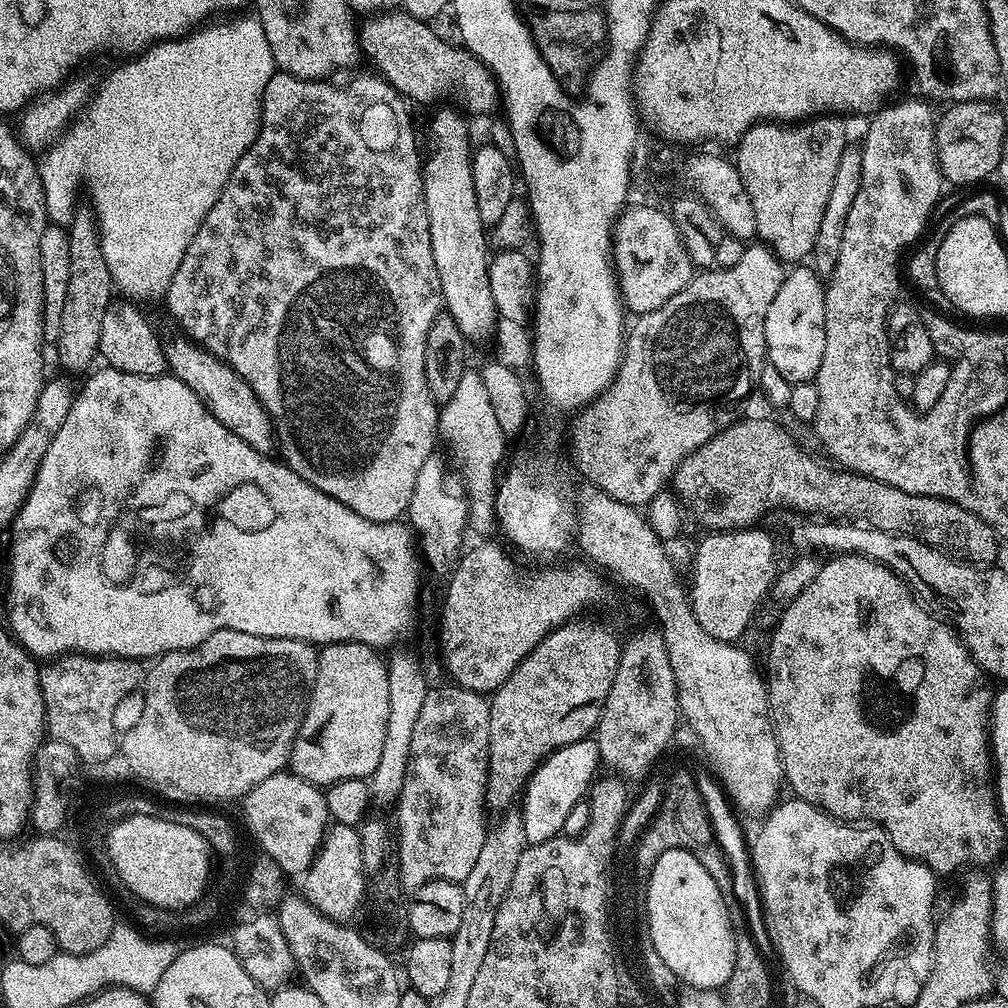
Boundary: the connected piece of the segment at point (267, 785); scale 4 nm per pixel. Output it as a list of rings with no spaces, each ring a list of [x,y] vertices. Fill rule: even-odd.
[[[291,771],[276,772],[266,782],[258,782],[254,790],[250,790],[242,801],[244,807],[244,820],[252,831],[254,839],[260,843],[259,851],[263,855],[274,858],[285,874],[302,874],[314,862],[324,840],[324,834],[330,827],[330,817],[326,810],[326,798],[317,785],[306,782],[300,776],[292,775]]]

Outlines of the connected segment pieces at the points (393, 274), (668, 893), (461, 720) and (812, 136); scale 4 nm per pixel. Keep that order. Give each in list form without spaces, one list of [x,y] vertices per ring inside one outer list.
[[[273,71],[262,98],[260,133],[250,150],[238,158],[218,202],[210,206],[210,214],[206,214],[202,226],[198,226],[198,234],[194,234],[182,258],[182,266],[178,266],[178,274],[174,274],[174,282],[170,282],[166,305],[187,339],[230,365],[248,383],[250,390],[258,394],[262,406],[272,417],[279,447],[284,447],[283,463],[294,470],[294,474],[306,478],[310,486],[318,486],[322,494],[330,494],[330,498],[342,502],[342,506],[350,506],[354,514],[362,514],[362,518],[370,522],[390,522],[399,521],[407,513],[414,482],[418,482],[418,470],[422,470],[422,462],[433,455],[436,440],[438,444],[438,404],[428,404],[420,360],[424,360],[424,332],[430,334],[432,312],[436,312],[436,304],[444,308],[444,295],[430,246],[422,155],[416,149],[409,105],[387,80],[375,79],[356,80],[345,88],[335,88],[328,84],[332,82],[297,80],[286,72]]]
[[[666,850],[646,883],[648,889],[647,939],[652,940],[658,955],[668,966],[681,985],[690,988],[718,988],[730,978],[736,961],[736,943],[732,933],[732,923],[728,917],[728,907],[706,866],[686,850]]]
[[[432,686],[428,689],[426,702],[422,702],[422,711],[414,722],[406,782],[402,782],[402,794],[394,808],[398,852],[400,848],[400,880],[408,890],[421,888],[431,880],[462,882],[466,874],[474,870],[474,862],[478,862],[478,853],[482,851],[482,842],[486,842],[490,831],[489,825],[484,825],[484,799],[490,758],[490,700],[487,695],[469,688],[451,687]]]
[[[825,114],[807,122],[793,123],[791,126],[780,122],[755,124],[735,145],[734,163],[755,210],[756,236],[761,243],[771,248],[781,263],[798,264],[812,253],[818,236],[818,225],[822,222],[822,213],[827,199],[830,198],[835,171],[838,170],[839,158],[850,140],[844,133],[844,124],[840,120],[843,119]]]

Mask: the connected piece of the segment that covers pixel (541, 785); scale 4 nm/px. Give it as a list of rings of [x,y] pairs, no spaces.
[[[592,738],[567,744],[565,748],[559,748],[541,763],[532,773],[522,796],[522,801],[524,800],[522,819],[528,844],[541,844],[561,835],[563,823],[569,817],[570,810],[589,795],[598,776],[596,767],[599,769],[601,764],[600,751],[595,739]]]

